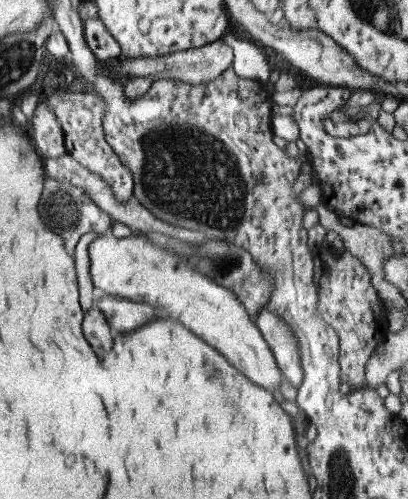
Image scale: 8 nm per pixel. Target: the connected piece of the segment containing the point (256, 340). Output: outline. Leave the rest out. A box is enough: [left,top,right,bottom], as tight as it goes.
[88,233,283,392]

